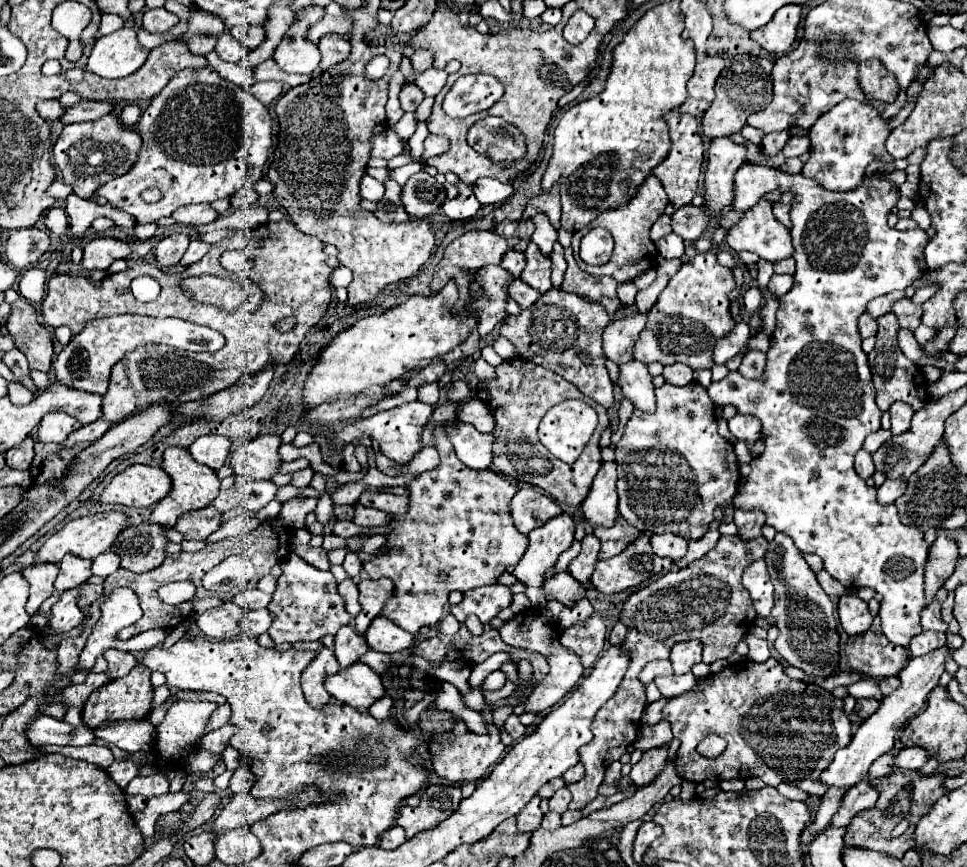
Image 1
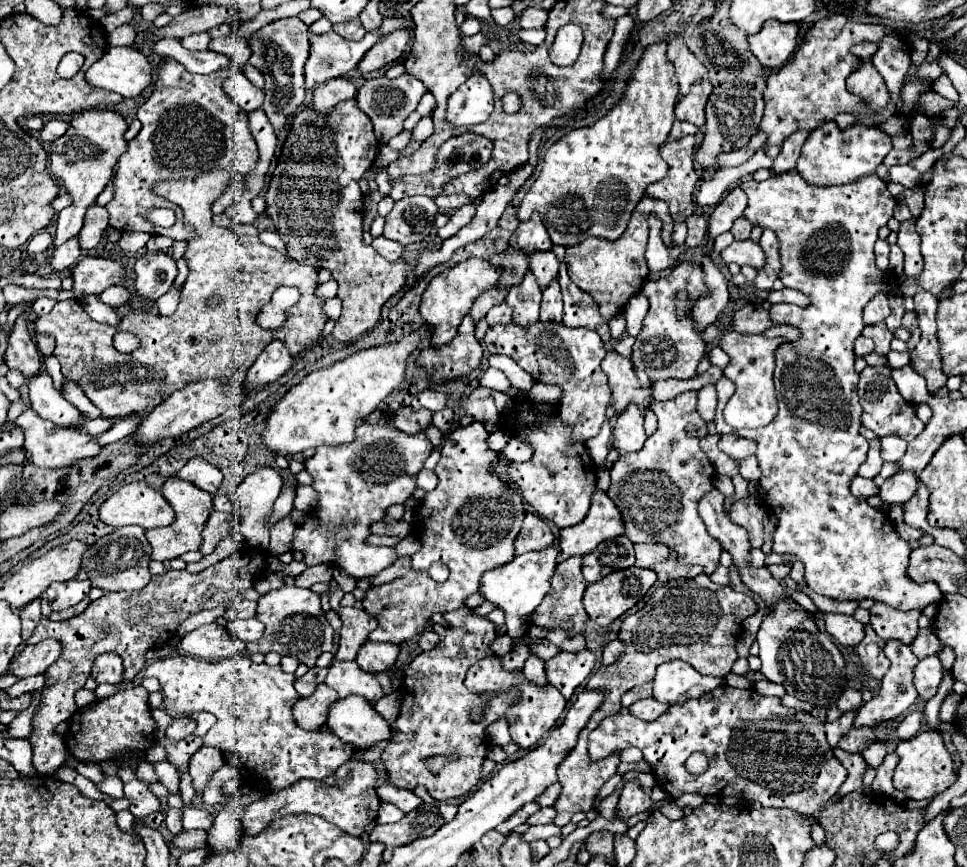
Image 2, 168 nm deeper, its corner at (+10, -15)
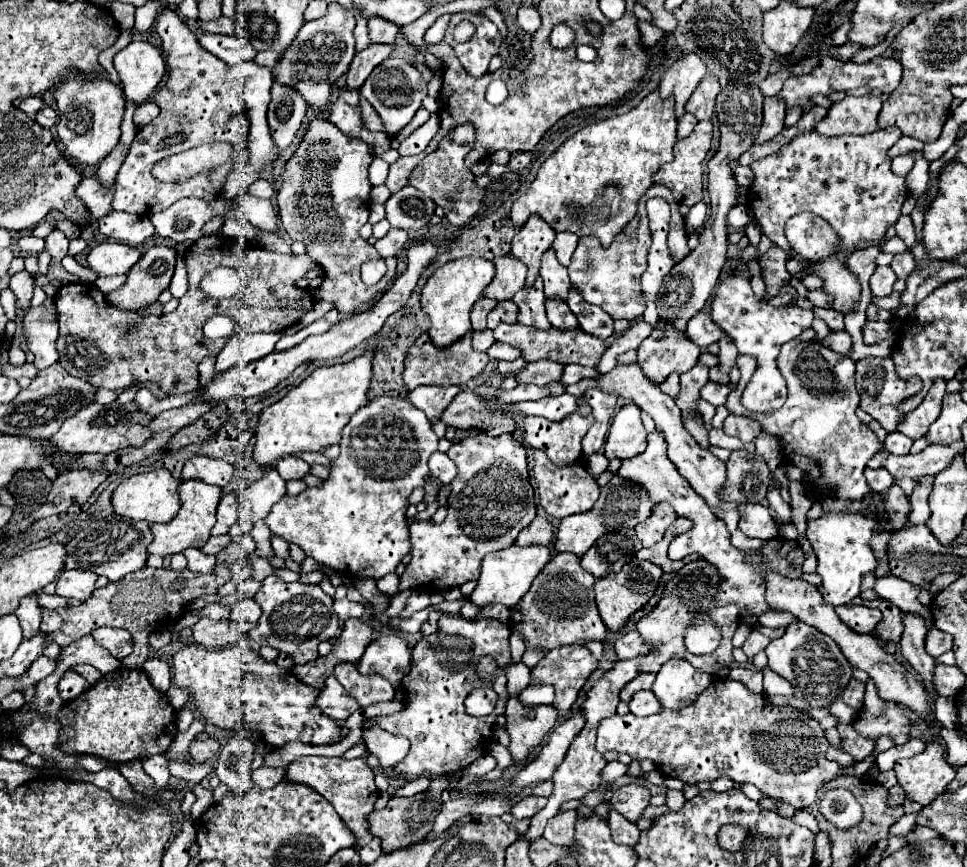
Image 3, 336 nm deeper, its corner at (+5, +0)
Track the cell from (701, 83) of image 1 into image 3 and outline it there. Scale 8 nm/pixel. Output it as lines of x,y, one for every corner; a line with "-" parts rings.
709,72
701,84
695,88
695,92
691,94
689,102
685,104
685,110
695,114
697,120
709,120
713,116
713,106
715,106
715,96
719,94
721,86
717,82
717,78

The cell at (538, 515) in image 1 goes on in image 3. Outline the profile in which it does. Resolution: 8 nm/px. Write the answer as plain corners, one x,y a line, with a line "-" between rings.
535,516
535,520
517,536
517,546
529,546
529,544
551,544
555,536
553,524
545,516

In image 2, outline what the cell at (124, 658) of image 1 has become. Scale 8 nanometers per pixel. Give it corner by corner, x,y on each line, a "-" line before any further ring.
102,653
92,663
92,677
96,683
118,685
122,681
122,659
116,653

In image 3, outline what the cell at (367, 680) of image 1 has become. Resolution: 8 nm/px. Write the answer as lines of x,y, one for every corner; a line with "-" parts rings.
377,724
363,728
363,740
365,740
367,750
379,758
383,768
395,766
409,752
409,740
397,738
397,736
381,730

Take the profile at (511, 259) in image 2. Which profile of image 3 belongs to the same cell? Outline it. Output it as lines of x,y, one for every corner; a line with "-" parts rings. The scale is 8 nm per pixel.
513,254
497,256
493,260
493,264
495,264
497,272
495,272
493,282
485,288
483,296
495,298
495,300
513,298
513,294
525,286
525,274
527,274
525,264
519,258
515,258

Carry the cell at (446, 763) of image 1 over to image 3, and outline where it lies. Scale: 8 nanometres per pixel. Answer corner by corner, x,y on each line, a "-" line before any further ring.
445,612
437,628
437,644
427,646
421,638
411,652
411,670
403,678
407,704
393,716
371,718
367,724
377,724
391,734
401,734
411,742
411,750
395,772
403,774
407,782
421,778
425,772
429,778
453,774
467,768
473,760
485,754
491,736
495,716
473,718
465,712
463,700
473,686
487,684
475,676
475,664
479,656
497,656
497,662
507,666
511,662
509,652
509,626
503,626
493,618
465,618
461,614

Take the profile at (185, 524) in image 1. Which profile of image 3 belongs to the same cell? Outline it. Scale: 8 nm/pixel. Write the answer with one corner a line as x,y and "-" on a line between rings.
223,492
219,508
217,508
217,524
213,528
213,536
227,534
231,524
237,520
237,510
239,510
237,494
235,492

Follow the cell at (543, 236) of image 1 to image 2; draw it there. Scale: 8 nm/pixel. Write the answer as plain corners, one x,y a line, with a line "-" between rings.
538,251
530,255
530,269
540,283
540,291
544,291
548,283
552,283
552,279
558,277
558,267
560,263
552,251

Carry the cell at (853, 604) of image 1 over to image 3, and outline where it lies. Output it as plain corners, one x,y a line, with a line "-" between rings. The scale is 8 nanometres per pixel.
843,604
843,606
837,606
835,612
851,630
859,634
871,634
877,622
881,620
881,612
877,608
867,608
867,606

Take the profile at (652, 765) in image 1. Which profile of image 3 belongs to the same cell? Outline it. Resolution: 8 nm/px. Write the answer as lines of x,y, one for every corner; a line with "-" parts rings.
625,784
617,790
613,790
611,804
615,806
617,812
625,814
627,820
637,822
641,818
641,812
649,804
651,792
643,784

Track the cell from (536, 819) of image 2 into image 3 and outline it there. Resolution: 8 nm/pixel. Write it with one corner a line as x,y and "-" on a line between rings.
527,796
521,802
515,804
515,808
511,810
511,814
521,820
521,818
533,818
543,806
547,804
547,798
539,798
539,796

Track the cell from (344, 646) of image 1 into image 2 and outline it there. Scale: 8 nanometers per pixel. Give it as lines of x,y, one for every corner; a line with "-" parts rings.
332,661
326,685
338,693
338,699
344,699
348,695
360,695
374,705
378,699
384,697
378,679
362,671
354,661

